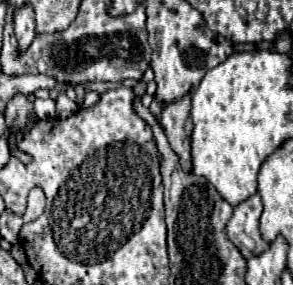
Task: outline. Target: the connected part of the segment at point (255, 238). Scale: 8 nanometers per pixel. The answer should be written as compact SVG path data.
M252 195L240 205L234 207L234 215L226 223L226 233L230 241L240 249L240 253L246 259L258 257L268 249L268 243L262 239L256 221L262 213L262 201L260 195Z

